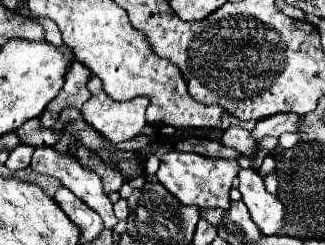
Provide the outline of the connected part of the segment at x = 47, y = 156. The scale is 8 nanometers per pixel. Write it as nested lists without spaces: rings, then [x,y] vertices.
[[[54,147],[36,149],[32,157],[32,169],[60,179],[66,189],[70,189],[78,199],[82,199],[102,217],[106,229],[112,229],[118,223],[112,211],[112,203],[102,189],[100,177],[92,173],[92,169],[76,163],[76,157],[58,153]]]

